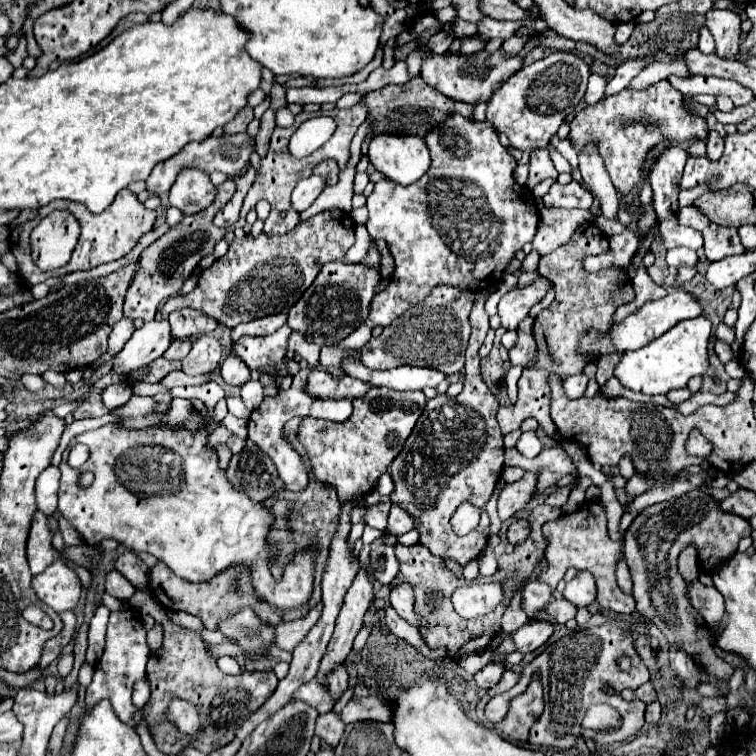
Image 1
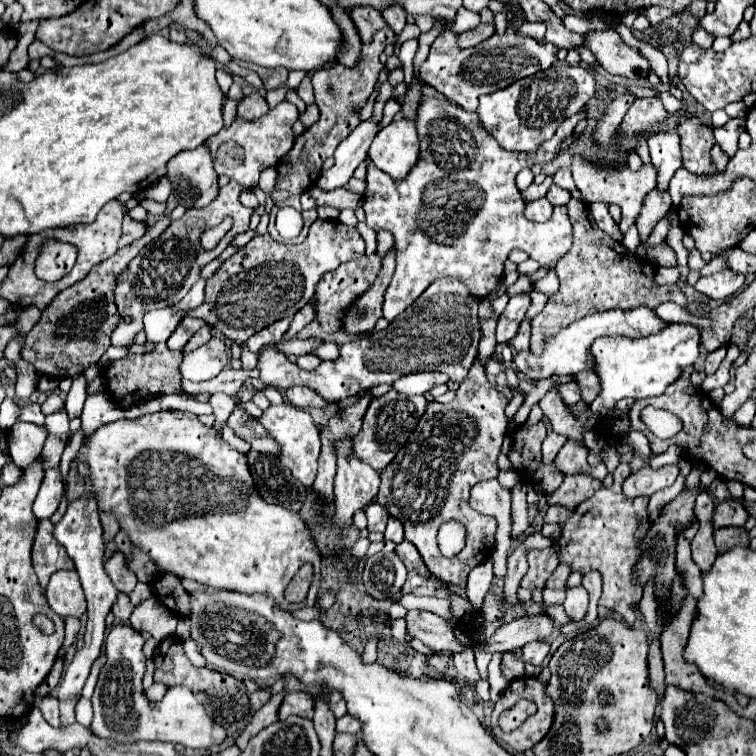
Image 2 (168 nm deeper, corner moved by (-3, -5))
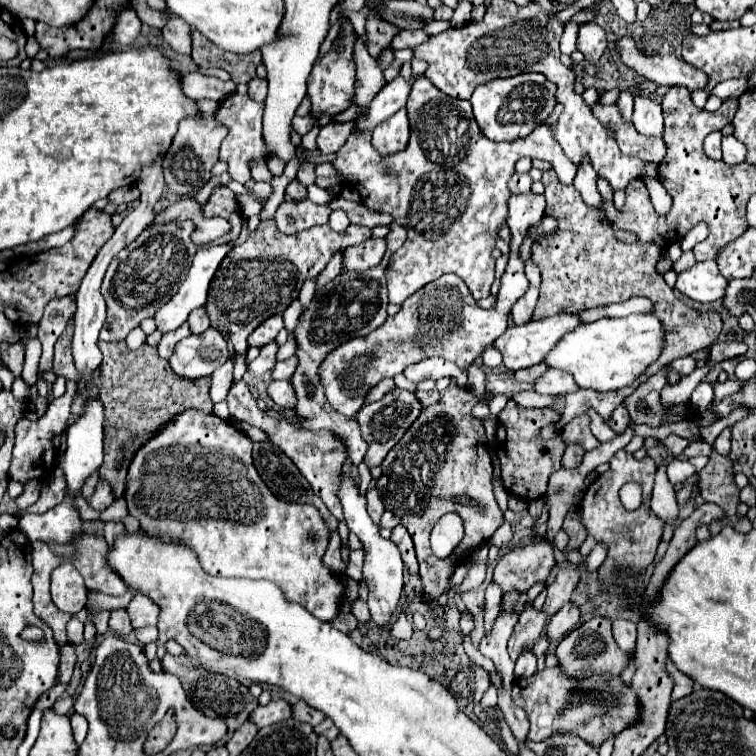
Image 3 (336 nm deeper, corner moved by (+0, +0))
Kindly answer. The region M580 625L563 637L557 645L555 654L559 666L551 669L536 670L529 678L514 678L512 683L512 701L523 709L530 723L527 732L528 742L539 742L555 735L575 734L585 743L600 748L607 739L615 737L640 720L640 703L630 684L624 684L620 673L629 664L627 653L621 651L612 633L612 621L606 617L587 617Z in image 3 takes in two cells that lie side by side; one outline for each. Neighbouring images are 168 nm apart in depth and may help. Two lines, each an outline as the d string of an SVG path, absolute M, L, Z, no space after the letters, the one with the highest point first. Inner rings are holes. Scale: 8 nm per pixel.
M587 617L589 621L581 621L580 625L563 637L557 645L555 654L558 664L564 673L575 678L590 677L596 674L620 675L629 664L630 658L627 653L621 651L615 642L612 633L612 621L606 617Z
M561 666L536 670L529 678L514 678L512 683L512 701L523 709L530 723L527 732L528 742L539 742L555 735L575 734L585 743L600 748L607 739L615 737L640 720L640 703L630 684L624 684L622 676L596 674L590 677L575 678L564 673Z

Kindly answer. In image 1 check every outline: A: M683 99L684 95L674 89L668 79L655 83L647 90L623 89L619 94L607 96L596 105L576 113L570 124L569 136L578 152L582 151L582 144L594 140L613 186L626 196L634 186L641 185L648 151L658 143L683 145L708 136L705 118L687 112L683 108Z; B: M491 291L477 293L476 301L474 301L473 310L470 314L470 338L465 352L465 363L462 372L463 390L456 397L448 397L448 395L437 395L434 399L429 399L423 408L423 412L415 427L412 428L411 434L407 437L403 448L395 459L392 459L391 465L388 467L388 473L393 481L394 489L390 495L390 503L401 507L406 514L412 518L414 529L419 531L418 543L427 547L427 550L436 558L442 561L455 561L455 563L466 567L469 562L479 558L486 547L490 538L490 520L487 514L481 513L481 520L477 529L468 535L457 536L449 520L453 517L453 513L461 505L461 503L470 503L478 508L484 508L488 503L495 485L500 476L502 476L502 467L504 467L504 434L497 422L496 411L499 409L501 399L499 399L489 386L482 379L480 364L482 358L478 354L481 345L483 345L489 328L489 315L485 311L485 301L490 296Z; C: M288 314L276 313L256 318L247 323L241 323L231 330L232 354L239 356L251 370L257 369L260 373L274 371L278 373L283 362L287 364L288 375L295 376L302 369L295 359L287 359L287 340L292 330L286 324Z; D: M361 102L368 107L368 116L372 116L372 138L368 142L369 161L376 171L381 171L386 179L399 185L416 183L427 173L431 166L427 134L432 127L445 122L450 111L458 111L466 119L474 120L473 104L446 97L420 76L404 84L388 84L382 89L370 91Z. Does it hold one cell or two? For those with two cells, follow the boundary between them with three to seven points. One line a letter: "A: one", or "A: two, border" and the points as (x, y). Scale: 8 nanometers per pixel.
A: one
B: one
C: two, border (285, 324), (270, 334), (244, 335), (233, 343)
D: two, border (372, 134), (387, 132), (419, 134), (425, 137)

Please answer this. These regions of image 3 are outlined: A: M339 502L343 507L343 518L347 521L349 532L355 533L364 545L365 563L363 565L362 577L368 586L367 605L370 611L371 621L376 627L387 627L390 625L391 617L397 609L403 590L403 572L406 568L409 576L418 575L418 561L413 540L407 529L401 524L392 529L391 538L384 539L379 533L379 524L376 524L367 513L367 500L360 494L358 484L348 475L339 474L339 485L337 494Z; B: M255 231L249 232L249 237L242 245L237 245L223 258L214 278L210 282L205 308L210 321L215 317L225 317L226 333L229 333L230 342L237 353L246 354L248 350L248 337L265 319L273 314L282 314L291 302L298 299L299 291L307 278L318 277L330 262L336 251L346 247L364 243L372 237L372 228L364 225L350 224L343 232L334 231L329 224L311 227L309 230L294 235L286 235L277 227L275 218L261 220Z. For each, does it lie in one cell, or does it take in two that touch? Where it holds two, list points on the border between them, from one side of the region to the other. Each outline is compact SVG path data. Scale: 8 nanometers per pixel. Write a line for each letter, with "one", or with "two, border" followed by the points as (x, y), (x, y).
A: two, border (389, 540), (398, 550), (404, 567)
B: one

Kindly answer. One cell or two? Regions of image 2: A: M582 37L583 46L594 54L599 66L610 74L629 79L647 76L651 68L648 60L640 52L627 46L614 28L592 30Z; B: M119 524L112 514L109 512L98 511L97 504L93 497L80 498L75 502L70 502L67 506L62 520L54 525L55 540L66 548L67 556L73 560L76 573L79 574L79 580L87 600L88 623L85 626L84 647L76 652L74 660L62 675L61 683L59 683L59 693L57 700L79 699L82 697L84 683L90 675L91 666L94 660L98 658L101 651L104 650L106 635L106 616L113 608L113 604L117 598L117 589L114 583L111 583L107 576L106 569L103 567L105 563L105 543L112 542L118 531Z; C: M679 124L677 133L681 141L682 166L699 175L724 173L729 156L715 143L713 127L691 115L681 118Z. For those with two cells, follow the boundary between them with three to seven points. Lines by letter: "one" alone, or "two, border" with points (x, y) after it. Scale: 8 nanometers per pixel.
A: one
B: two, border (99, 511), (98, 519), (101, 526), (102, 539), (105, 542)
C: two, border (714, 142), (710, 149), (710, 161), (716, 171)

